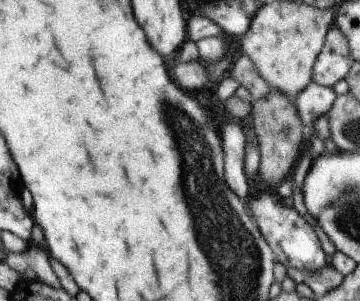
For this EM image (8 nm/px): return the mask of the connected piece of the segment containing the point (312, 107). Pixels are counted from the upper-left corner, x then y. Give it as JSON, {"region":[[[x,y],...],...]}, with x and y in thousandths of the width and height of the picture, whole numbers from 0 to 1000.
{"region":[[[867,266],[817,322],[817,349],[839,405],[839,455],[864,485],[861,545],[903,498],[897,468],[878,449],[875,392],[906,379],[928,332],[931,316],[919,292],[875,279]]]}

